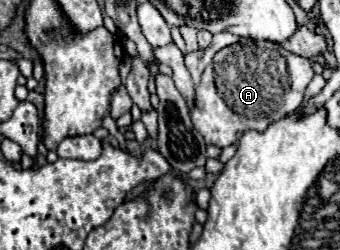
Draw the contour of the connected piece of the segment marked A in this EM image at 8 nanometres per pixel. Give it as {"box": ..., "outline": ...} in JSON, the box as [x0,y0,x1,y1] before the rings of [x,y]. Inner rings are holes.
{"box":[190,38,314,148],"outline":[[[244,38],[232,46],[226,46],[220,52],[216,52],[212,64],[204,70],[202,80],[196,86],[196,106],[190,112],[192,124],[204,136],[206,144],[226,148],[226,146],[234,144],[236,140],[240,140],[240,136],[246,130],[264,132],[270,124],[296,112],[302,104],[304,90],[310,84],[312,76],[314,76],[314,68],[312,68],[312,62],[308,58],[292,54],[290,50],[286,50],[284,46],[280,46],[276,42],[262,42],[262,40]],[[216,72],[228,72],[228,86],[226,86],[226,80],[222,80],[224,86],[220,86],[220,88],[216,86],[216,76],[218,76]]]}

